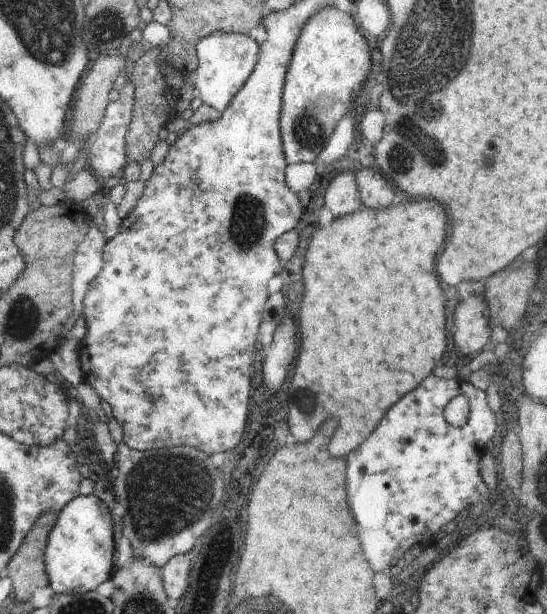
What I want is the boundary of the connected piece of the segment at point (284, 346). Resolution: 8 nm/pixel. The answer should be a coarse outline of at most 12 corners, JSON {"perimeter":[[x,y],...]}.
{"perimeter":[[288,307],[264,351],[264,381],[278,395],[298,351]]}

